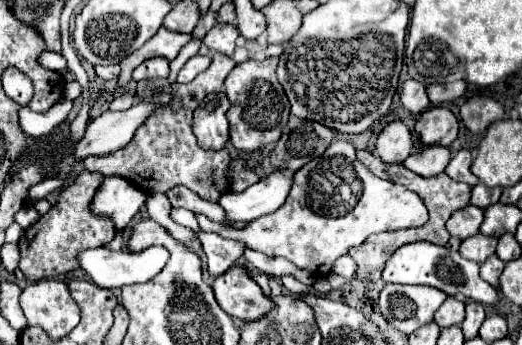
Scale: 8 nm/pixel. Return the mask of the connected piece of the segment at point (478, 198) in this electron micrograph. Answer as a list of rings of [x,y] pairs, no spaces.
[[[477,184],[473,188],[473,194],[471,194],[471,202],[469,204],[477,206],[477,208],[487,208],[491,204],[497,204],[499,202],[499,196],[501,196],[501,188],[489,188],[489,186]]]

